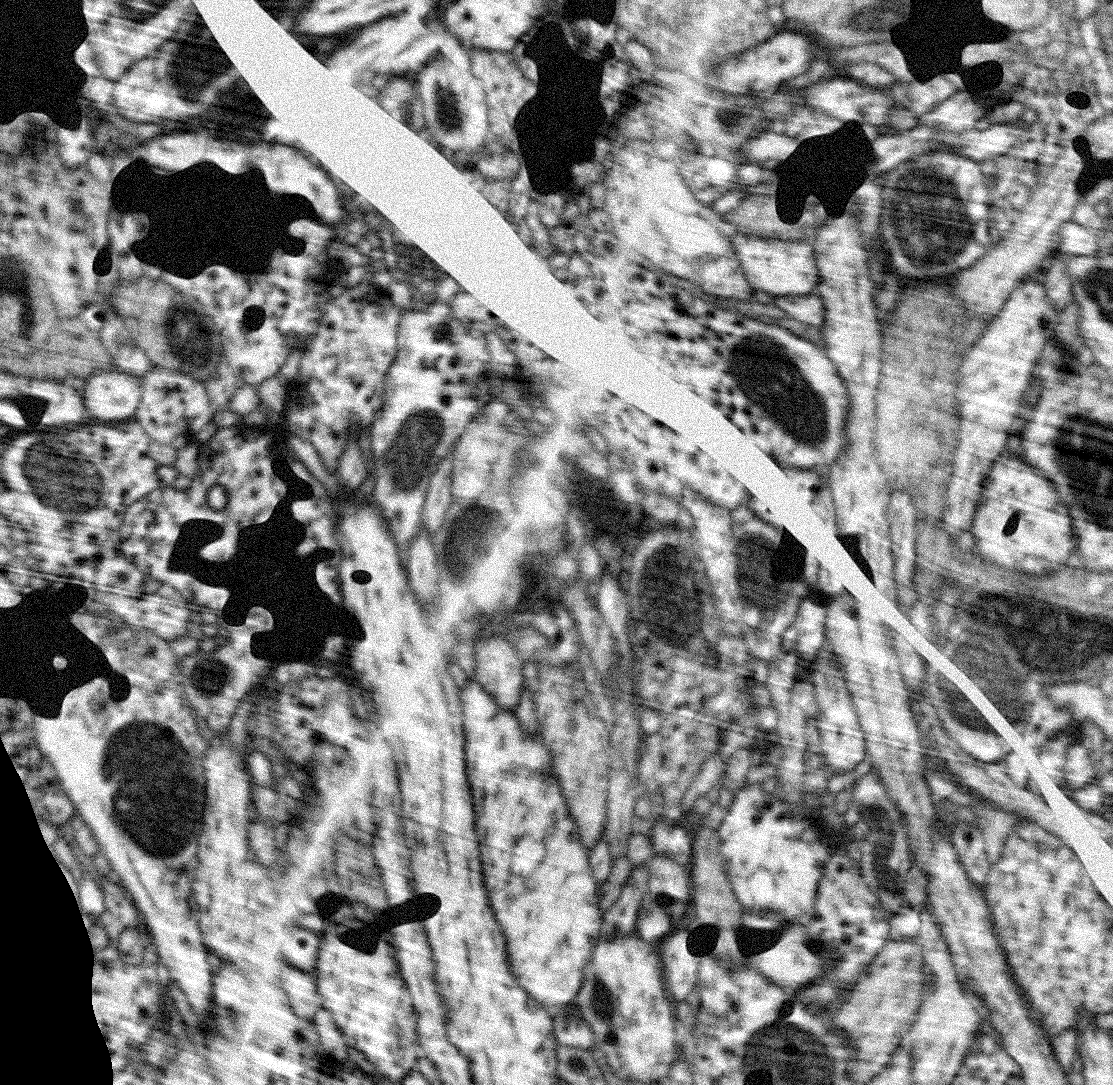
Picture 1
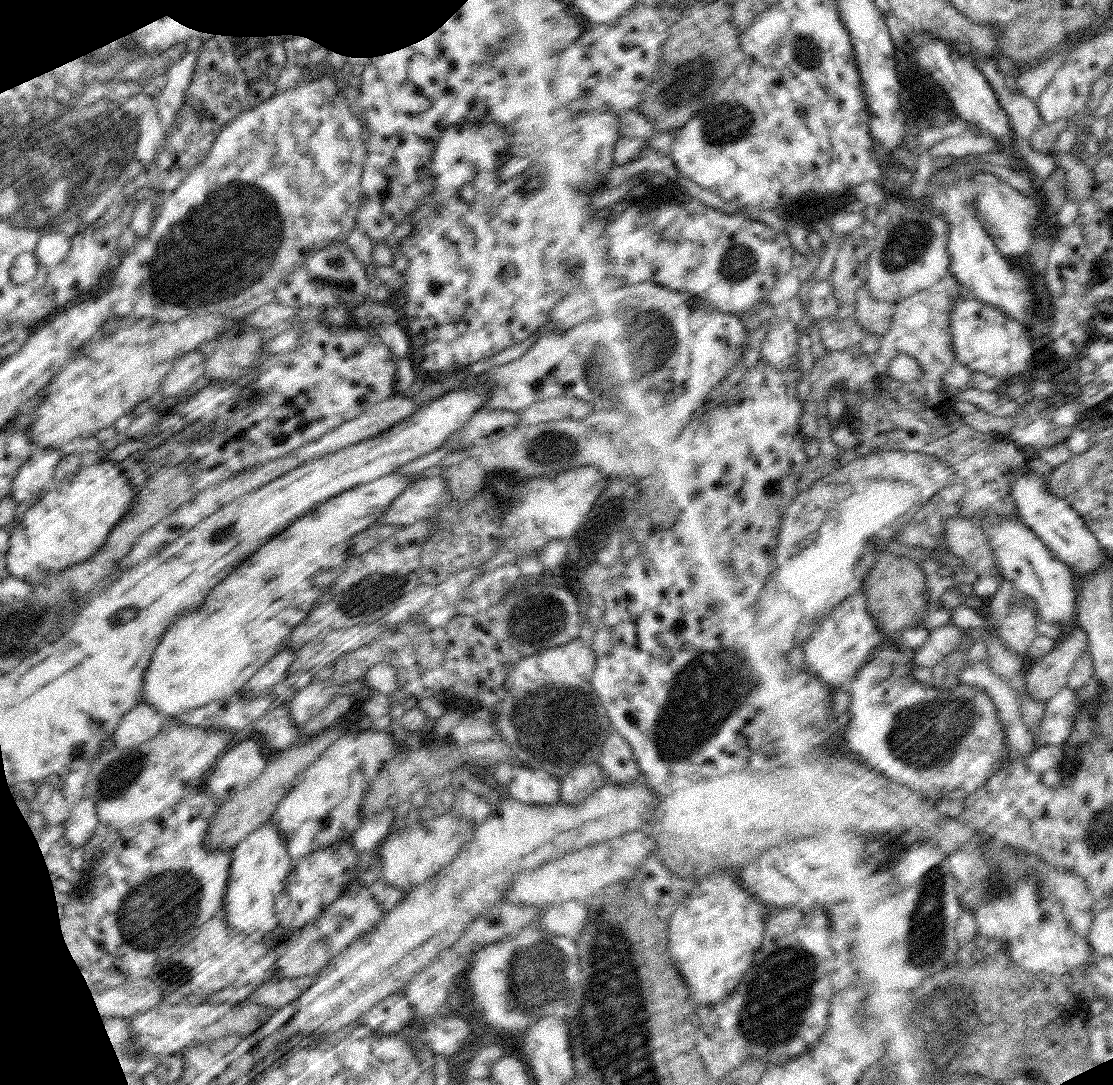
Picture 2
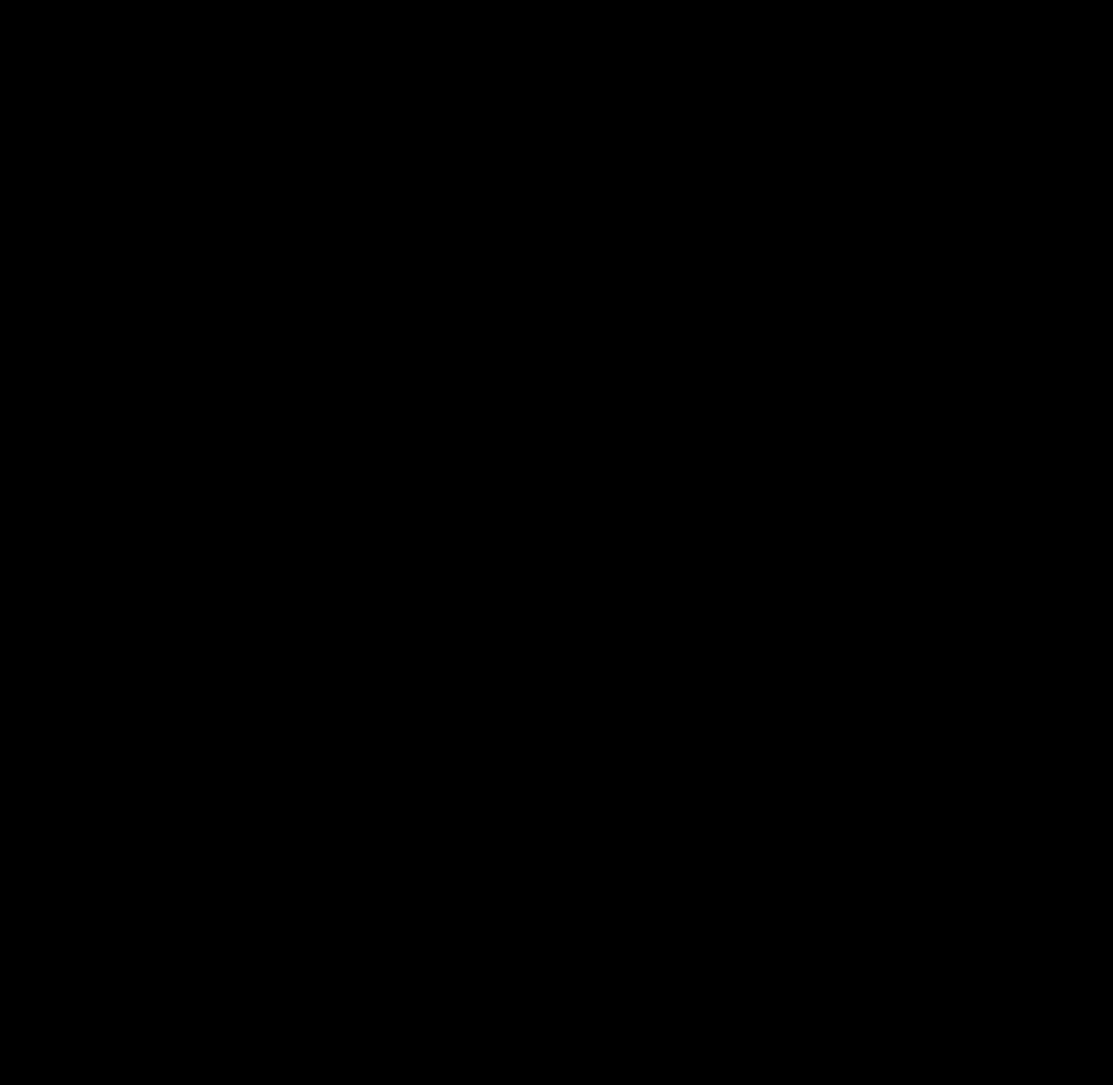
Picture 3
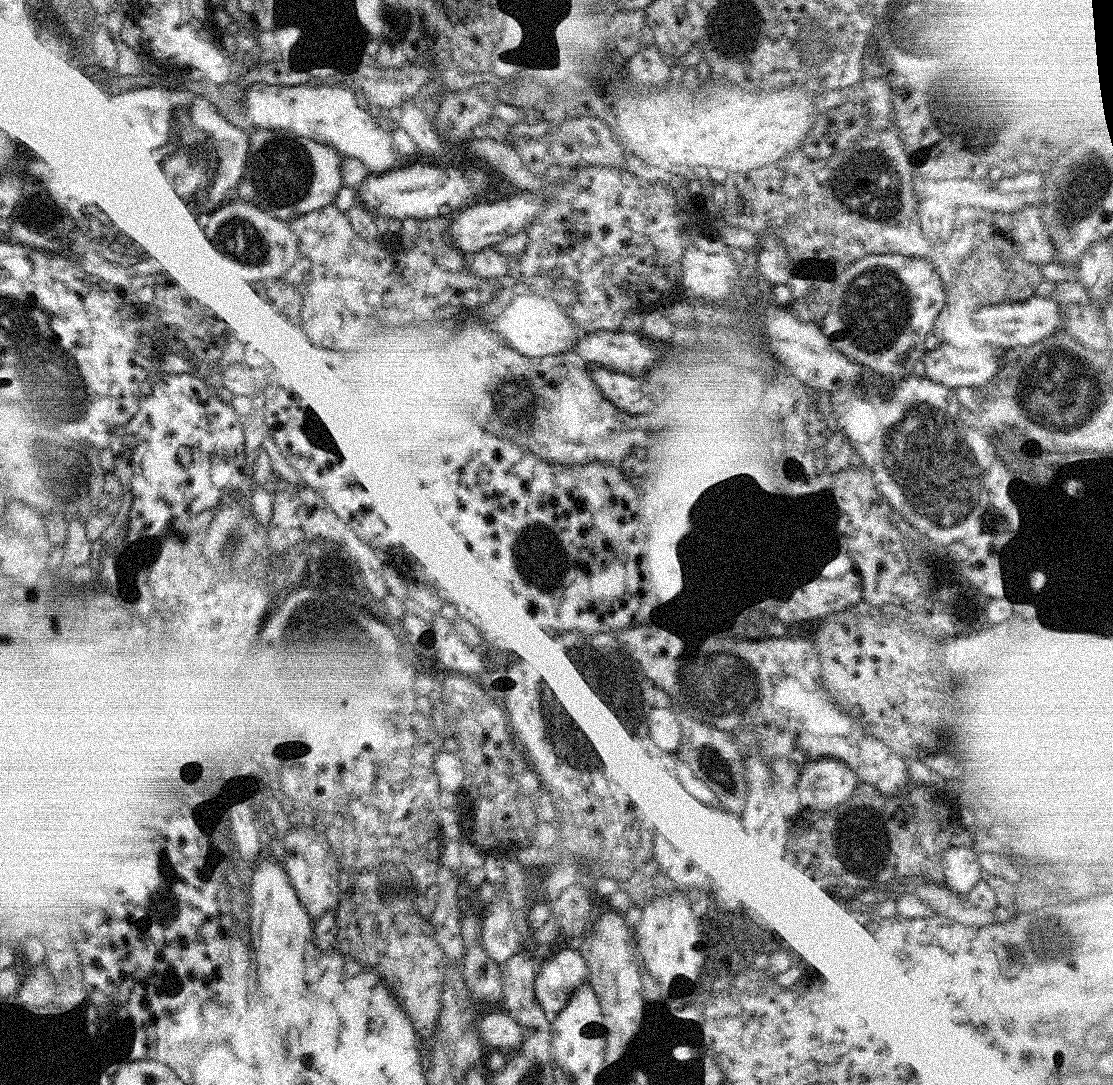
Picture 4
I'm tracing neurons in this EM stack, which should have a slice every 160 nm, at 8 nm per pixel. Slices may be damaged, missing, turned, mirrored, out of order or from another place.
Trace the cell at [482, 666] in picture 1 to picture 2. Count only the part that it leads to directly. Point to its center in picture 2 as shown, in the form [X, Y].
[420, 501]

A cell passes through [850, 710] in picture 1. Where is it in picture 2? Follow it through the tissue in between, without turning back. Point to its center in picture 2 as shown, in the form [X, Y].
[407, 859]

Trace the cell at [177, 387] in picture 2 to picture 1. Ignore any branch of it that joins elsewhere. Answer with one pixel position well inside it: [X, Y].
[262, 839]

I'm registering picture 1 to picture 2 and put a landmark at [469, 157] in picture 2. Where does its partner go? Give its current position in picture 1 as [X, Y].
[169, 539]

